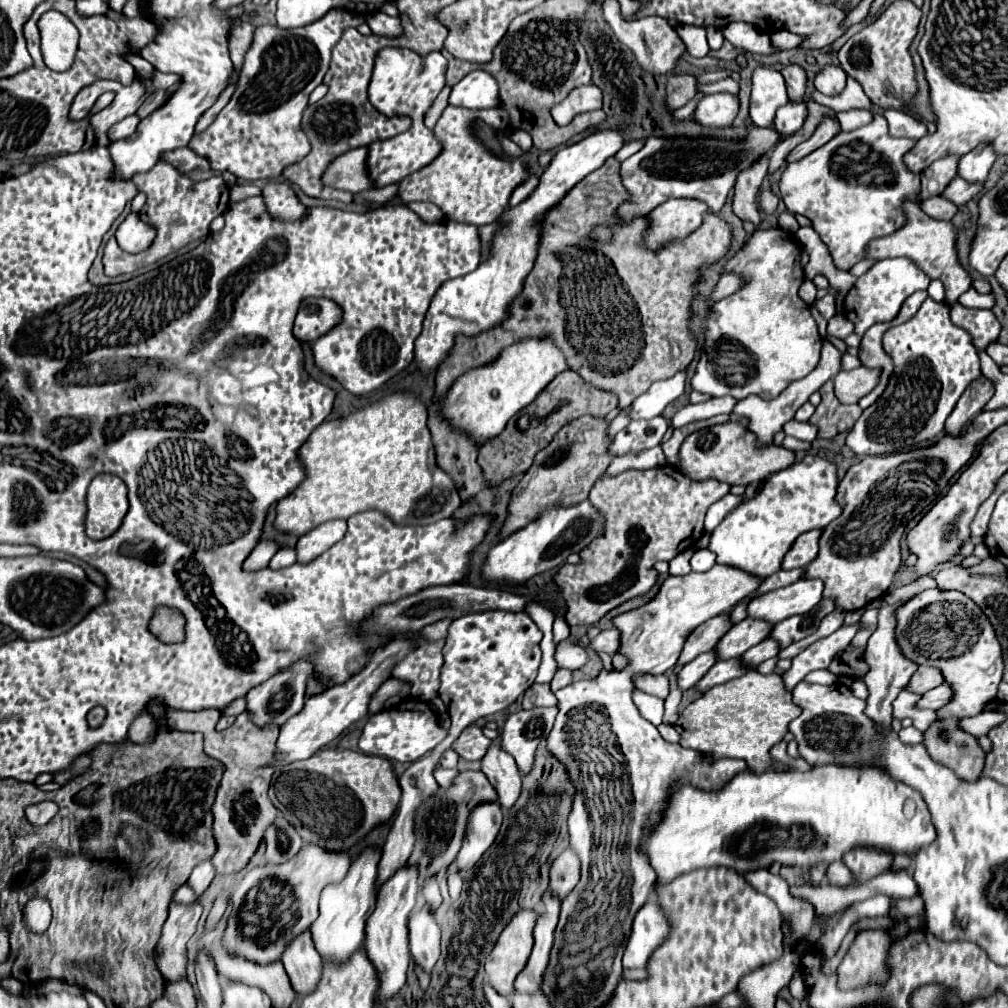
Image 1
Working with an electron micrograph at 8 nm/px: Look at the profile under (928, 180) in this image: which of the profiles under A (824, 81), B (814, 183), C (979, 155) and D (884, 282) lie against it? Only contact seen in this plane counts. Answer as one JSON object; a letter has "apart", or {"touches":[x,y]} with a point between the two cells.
{"A":"apart","B":{"touches":[920,186]},"C":{"touches":[957,165]},"D":"apart"}

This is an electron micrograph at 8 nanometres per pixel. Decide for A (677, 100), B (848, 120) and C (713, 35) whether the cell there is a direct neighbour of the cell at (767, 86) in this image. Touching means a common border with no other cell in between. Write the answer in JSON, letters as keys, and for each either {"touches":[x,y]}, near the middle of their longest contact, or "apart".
{"A":"apart","B":"apart","C":"apart"}

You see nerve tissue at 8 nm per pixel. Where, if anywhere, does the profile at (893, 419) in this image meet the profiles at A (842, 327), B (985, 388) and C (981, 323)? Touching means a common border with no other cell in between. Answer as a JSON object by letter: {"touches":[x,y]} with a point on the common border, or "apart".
{"A":"apart","B":{"touches":[957,401]},"C":{"touches":[961,327]}}

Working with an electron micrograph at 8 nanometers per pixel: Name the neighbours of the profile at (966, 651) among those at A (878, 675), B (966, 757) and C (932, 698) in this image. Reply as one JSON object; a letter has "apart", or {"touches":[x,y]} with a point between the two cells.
{"A":{"touches":[897,636]},"B":{"touches":[949,716]},"C":{"touches":[952,695]}}

